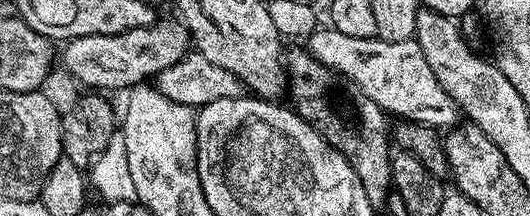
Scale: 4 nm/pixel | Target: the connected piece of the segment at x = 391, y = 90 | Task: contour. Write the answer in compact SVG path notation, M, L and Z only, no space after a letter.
M319 27L314 33L305 39L305 47L319 62L328 62L327 41L335 41L335 61L333 67L341 75L348 77L354 85L361 87L373 103L377 103L388 115L396 113L404 117L408 123L425 123L436 127L451 127L460 120L461 113L457 108L455 100L447 93L441 85L437 75L433 73L433 67L429 65L429 59L421 51L418 41L383 41L379 36L367 39L357 39L356 36L348 36L332 27Z

